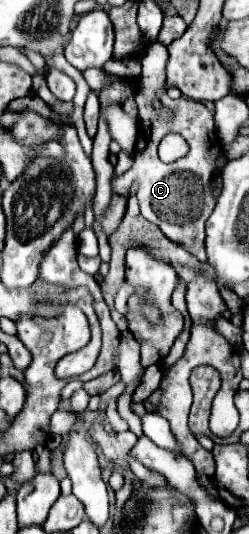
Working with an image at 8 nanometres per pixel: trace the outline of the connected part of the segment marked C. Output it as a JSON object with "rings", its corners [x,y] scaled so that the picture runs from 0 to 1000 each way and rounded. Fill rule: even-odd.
{"rings":[[[618,77],[578,107],[570,118],[570,140],[562,140],[562,178],[546,182],[554,208],[562,208],[562,242],[570,253],[538,279],[538,309],[482,331],[458,335],[458,343],[554,343],[546,369],[562,376],[570,403],[627,418],[651,436],[691,448],[699,455],[723,455],[747,470],[763,470],[795,489],[827,489],[827,459],[819,459],[819,418],[843,406],[867,376],[843,365],[843,343],[859,331],[859,305],[892,283],[892,268],[859,242],[859,215],[835,208],[803,189],[771,189],[755,182],[727,180],[715,189],[691,185],[659,170],[667,150],[667,114],[675,96],[651,81]],[[635,182],[651,200],[683,208],[691,215],[643,215],[610,204],[610,185]],[[667,249],[723,249],[763,283],[747,294],[699,301],[699,305],[651,305],[635,298],[635,268]]]}

